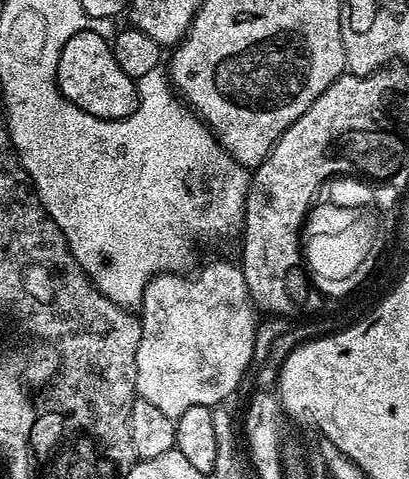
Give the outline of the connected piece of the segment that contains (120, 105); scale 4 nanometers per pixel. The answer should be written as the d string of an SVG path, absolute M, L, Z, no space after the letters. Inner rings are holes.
M83 31L74 34L62 47L58 58L56 84L60 93L86 114L103 120L125 120L138 103L138 84L118 66L109 41L98 33Z

